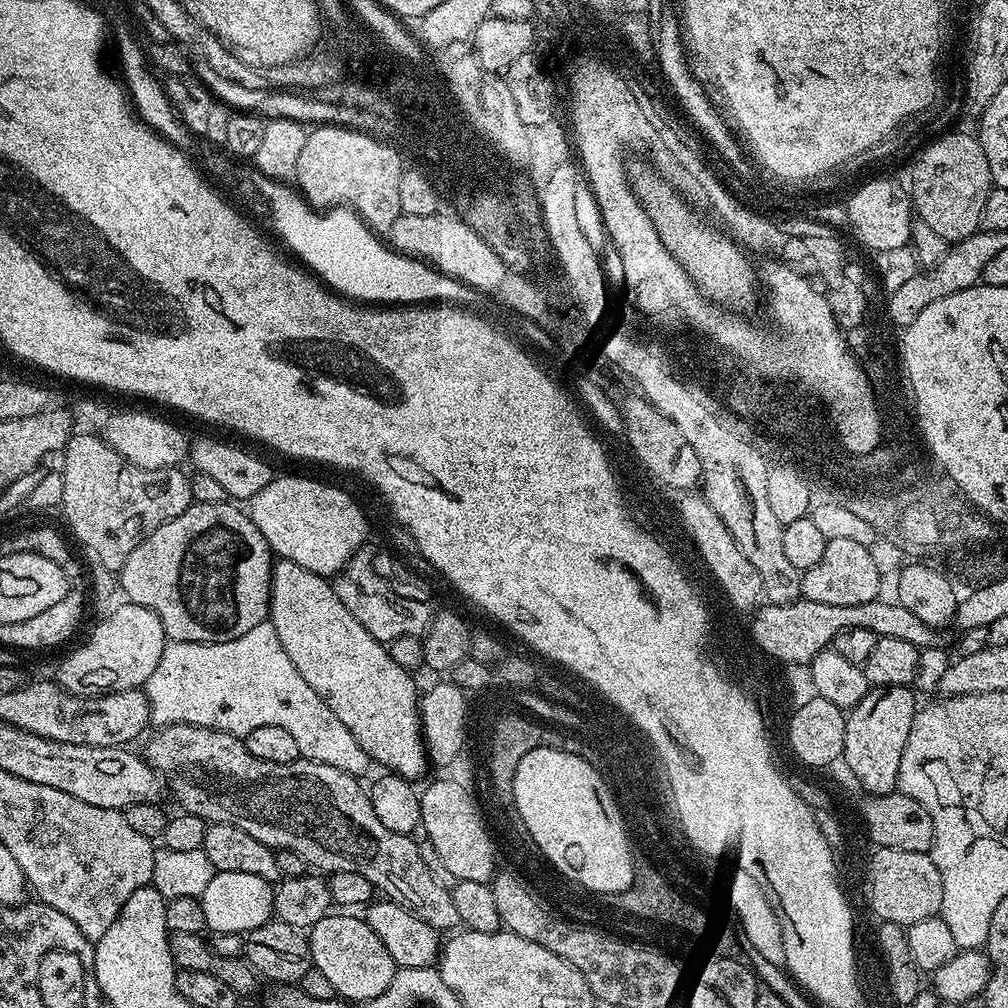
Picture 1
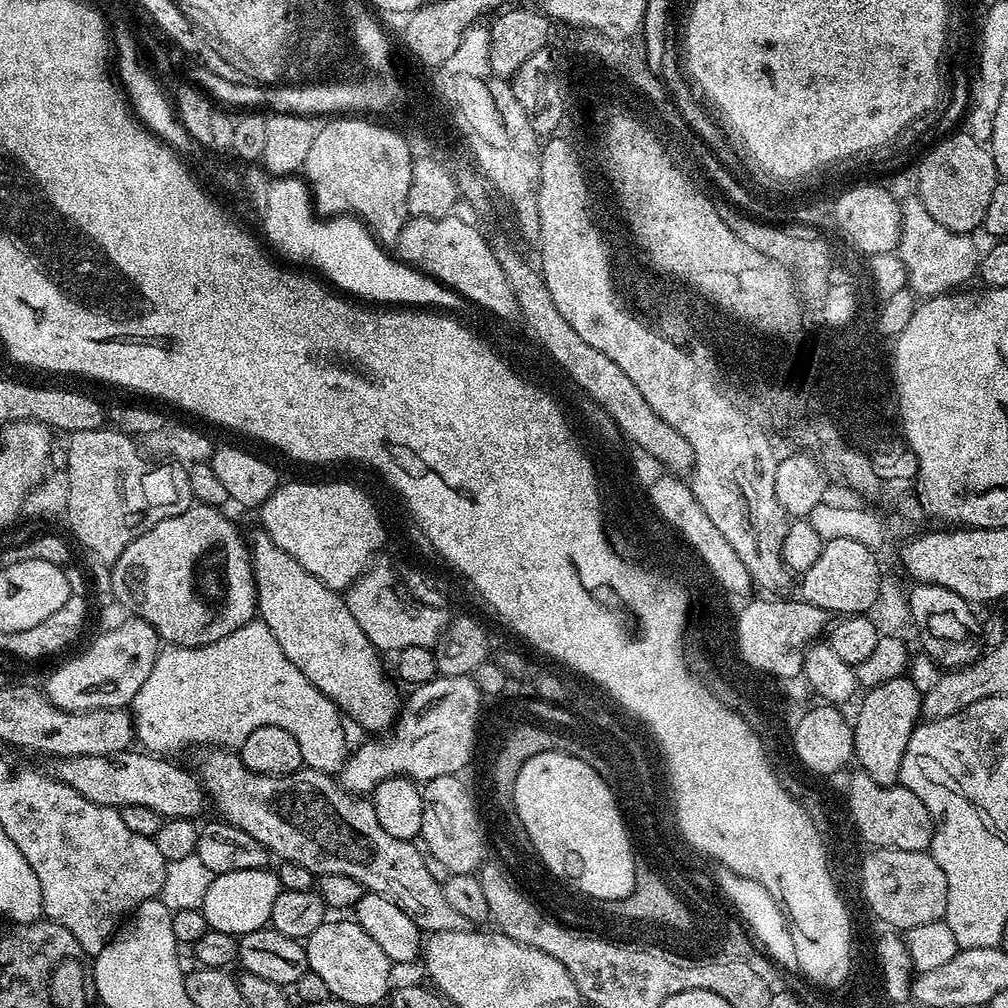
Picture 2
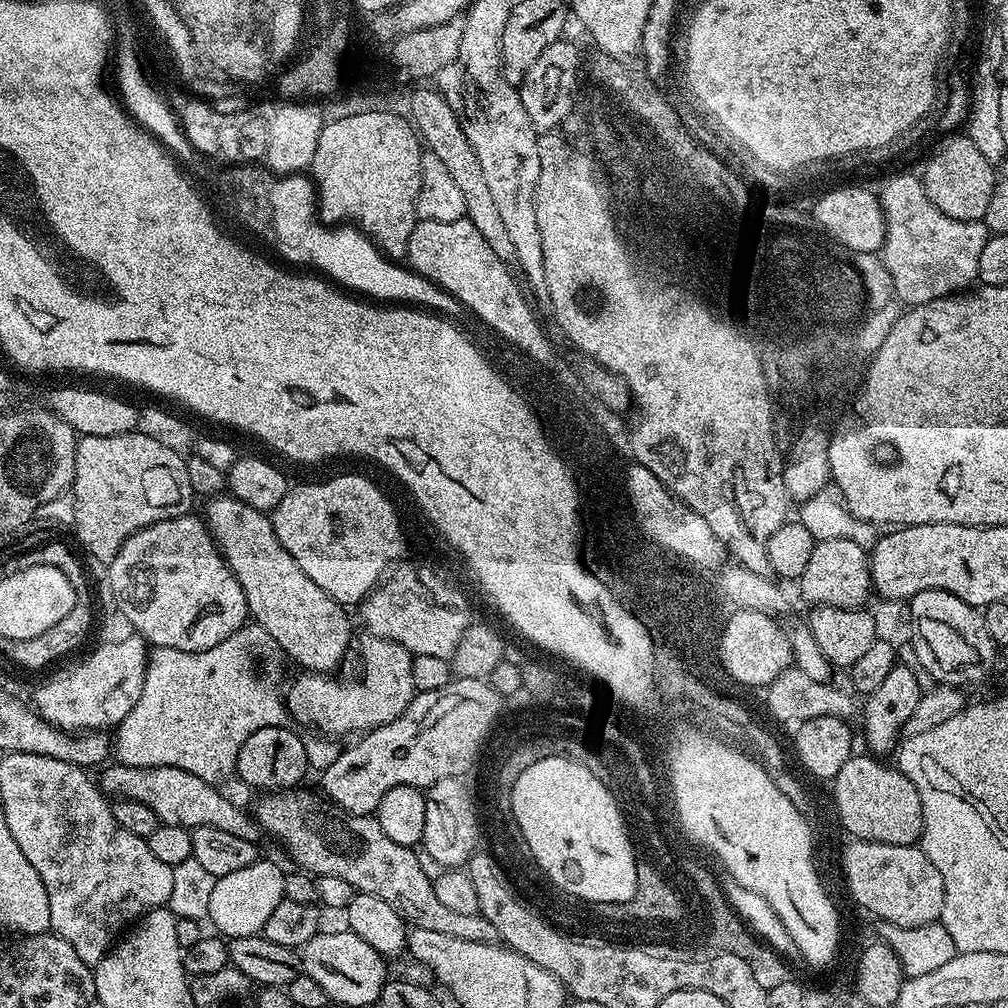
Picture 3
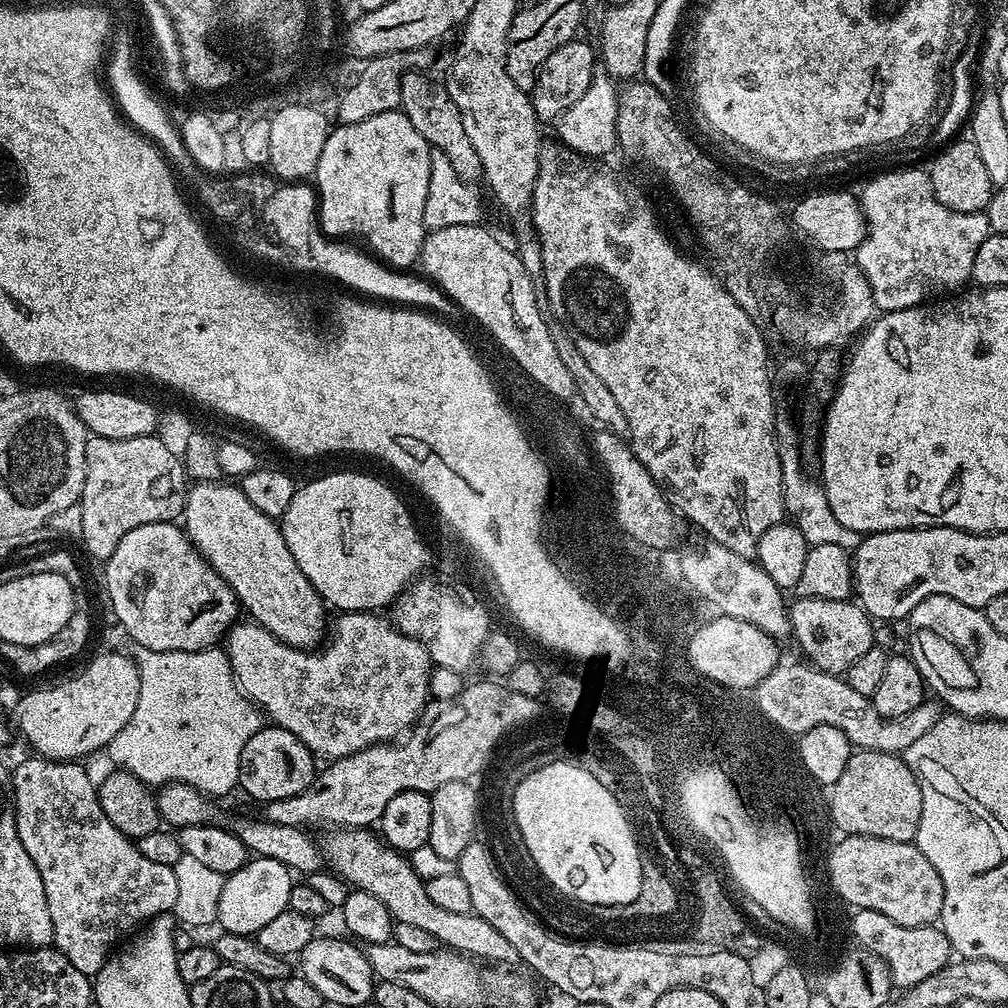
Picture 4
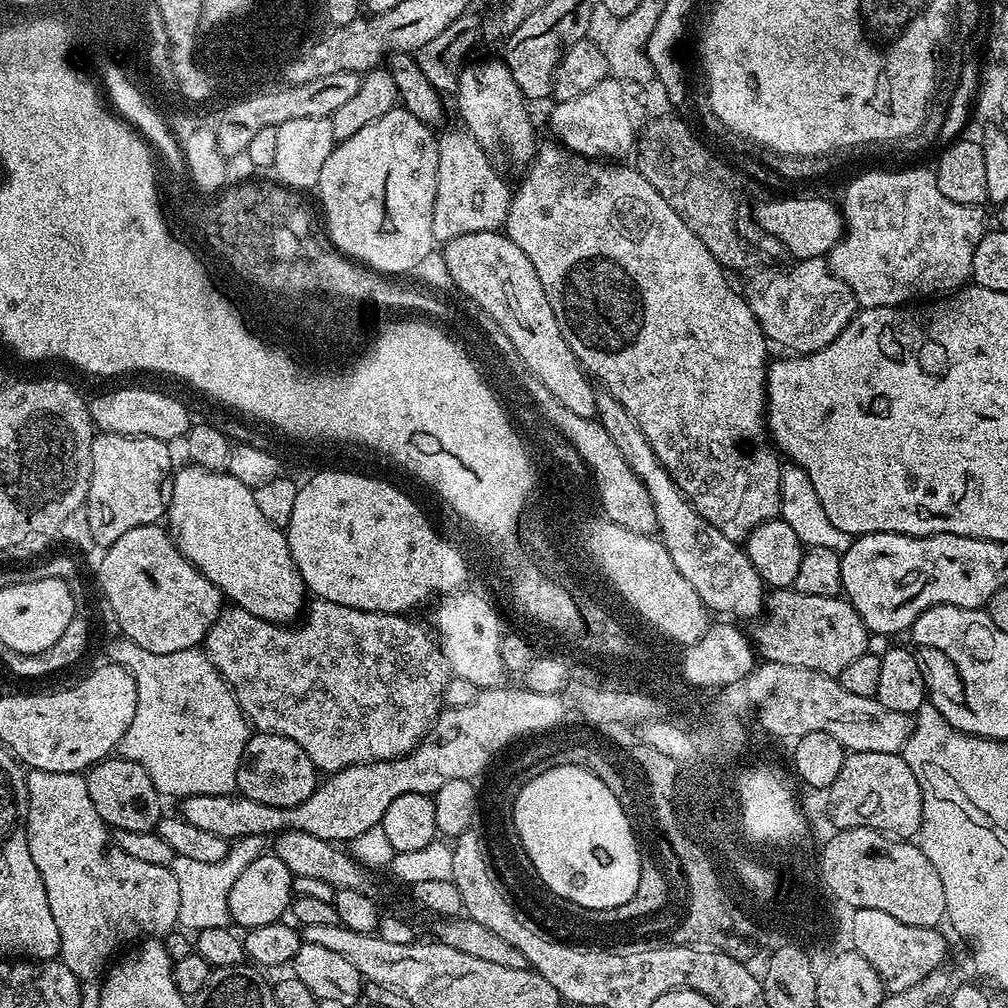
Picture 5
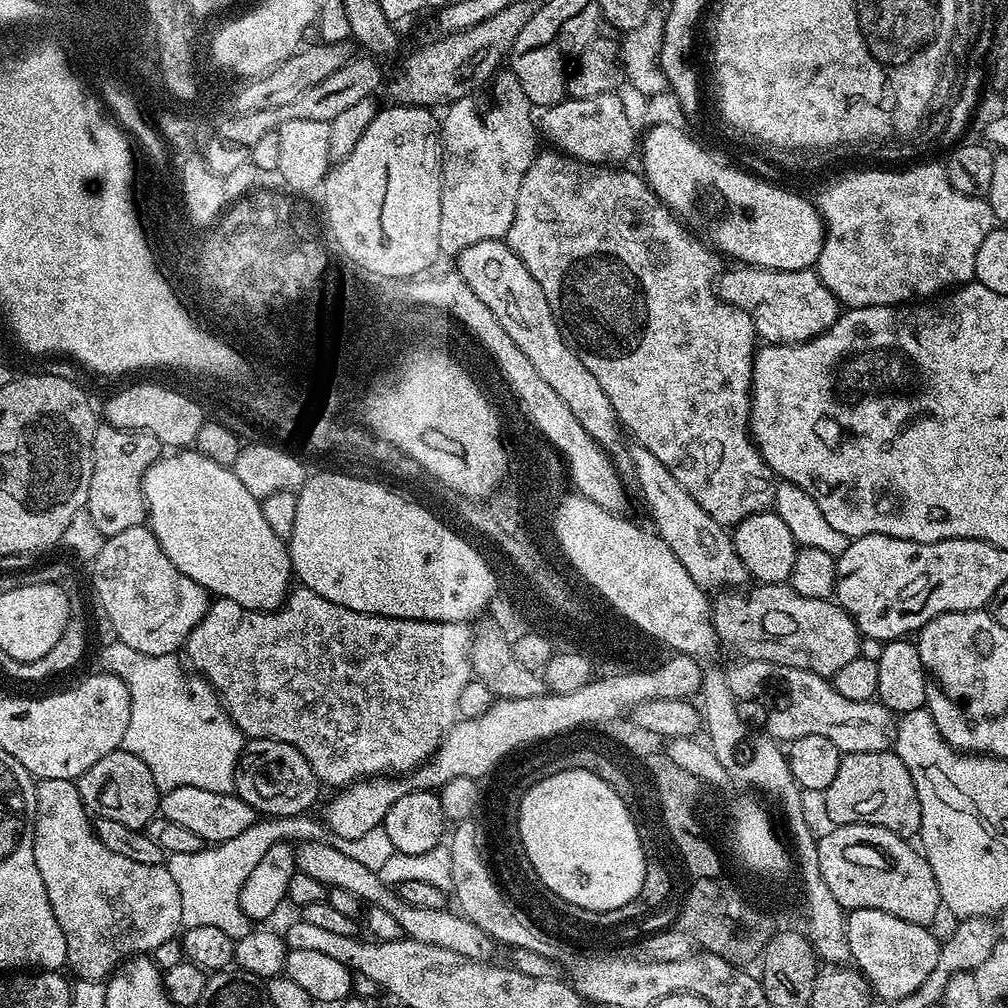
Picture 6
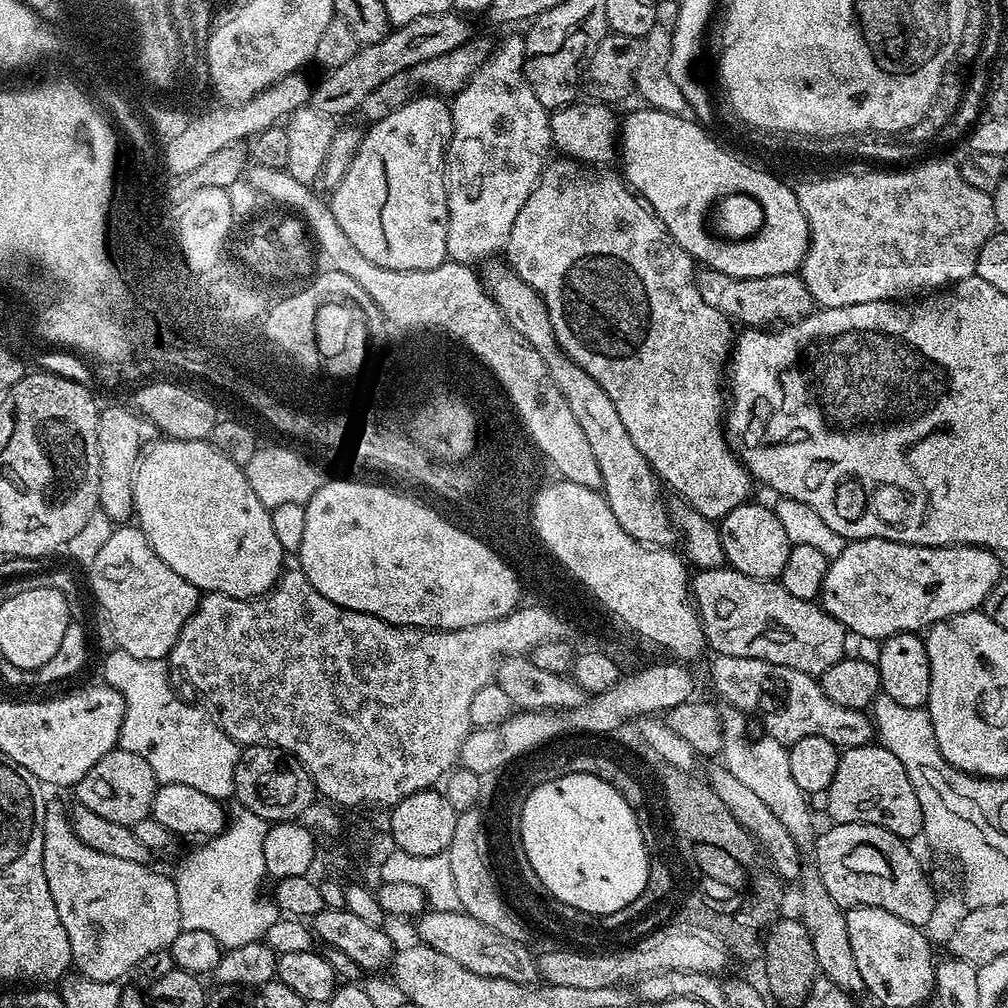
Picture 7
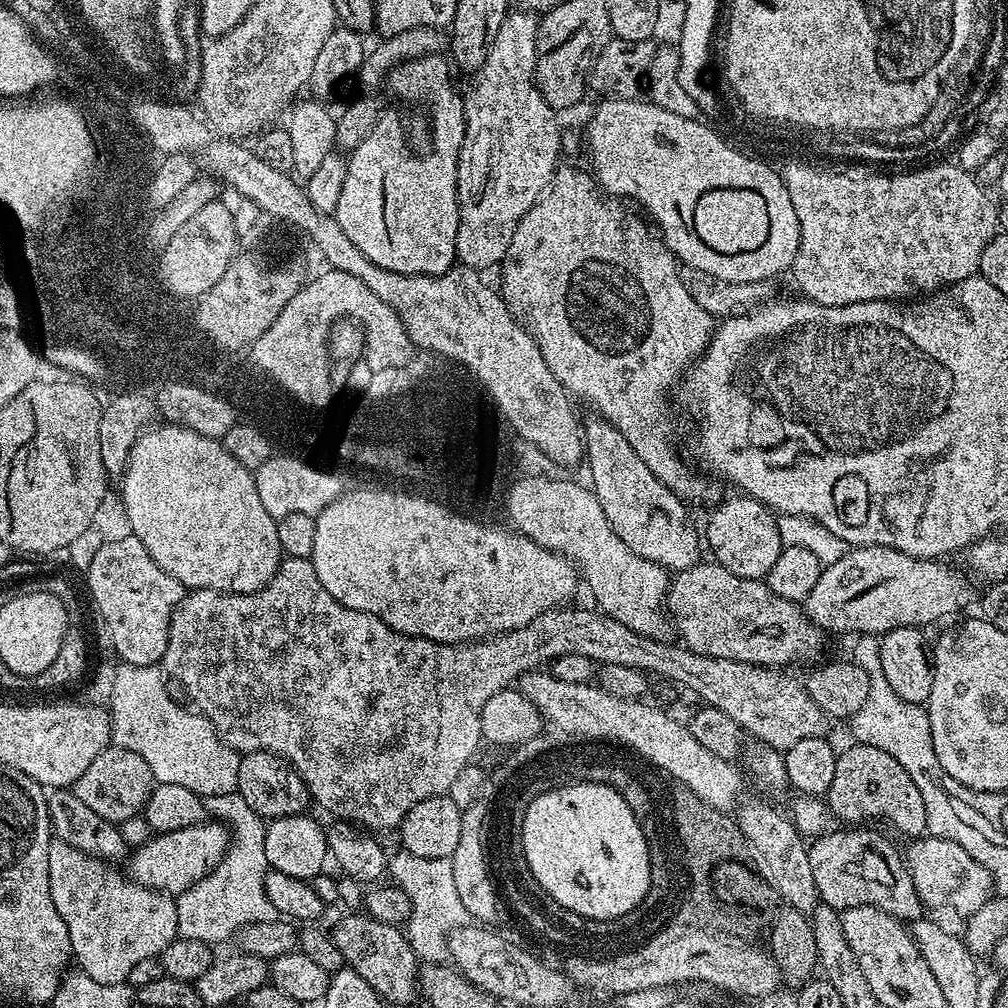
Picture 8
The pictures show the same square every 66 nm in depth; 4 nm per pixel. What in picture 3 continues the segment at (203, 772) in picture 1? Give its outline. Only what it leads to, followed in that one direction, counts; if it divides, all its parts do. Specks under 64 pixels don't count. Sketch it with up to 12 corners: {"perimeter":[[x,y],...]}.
{"perimeter":[[307,787],[254,819],[313,877],[374,894],[409,925],[493,943],[438,902],[417,853]]}

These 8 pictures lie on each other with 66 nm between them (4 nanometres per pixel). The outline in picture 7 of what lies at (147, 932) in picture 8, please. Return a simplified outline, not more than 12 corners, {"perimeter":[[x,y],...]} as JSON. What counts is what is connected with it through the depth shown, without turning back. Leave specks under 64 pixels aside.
{"perimeter":[[43,805],[38,859],[75,971],[115,984],[182,931],[173,877]]}

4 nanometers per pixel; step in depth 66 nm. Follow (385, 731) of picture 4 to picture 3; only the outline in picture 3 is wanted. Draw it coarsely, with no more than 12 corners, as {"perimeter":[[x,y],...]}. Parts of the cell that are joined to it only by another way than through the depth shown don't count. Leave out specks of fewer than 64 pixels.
{"perimeter":[[359,637],[360,680],[301,671],[295,720],[321,737],[363,734],[410,706],[412,653]]}

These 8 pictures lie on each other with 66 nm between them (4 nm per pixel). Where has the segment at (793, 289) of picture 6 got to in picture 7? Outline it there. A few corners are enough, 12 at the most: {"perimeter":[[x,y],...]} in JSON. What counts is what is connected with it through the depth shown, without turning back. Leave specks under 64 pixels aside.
{"perimeter":[[696,273],[706,306],[749,328],[814,308],[798,274],[736,280]]}

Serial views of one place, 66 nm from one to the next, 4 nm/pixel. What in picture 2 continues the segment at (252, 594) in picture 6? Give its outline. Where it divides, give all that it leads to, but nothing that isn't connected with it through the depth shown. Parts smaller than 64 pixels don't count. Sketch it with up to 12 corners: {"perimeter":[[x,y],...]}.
{"perimeter":[[263,530],[259,619],[282,654],[368,734],[402,696],[344,596]]}

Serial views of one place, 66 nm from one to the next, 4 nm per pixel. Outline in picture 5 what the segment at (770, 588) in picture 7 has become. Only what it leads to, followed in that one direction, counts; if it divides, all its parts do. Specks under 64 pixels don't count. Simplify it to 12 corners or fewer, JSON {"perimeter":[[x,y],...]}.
{"perimeter":[[767,593],[750,632],[770,664],[839,677],[868,651],[843,595]]}

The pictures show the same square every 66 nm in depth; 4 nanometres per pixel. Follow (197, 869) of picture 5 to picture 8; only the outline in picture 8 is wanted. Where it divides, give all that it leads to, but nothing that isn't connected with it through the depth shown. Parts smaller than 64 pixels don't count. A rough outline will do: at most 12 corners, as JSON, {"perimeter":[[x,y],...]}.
{"perimeter":[[240,793],[203,797],[228,853],[175,897],[177,937],[217,946],[281,919],[266,820]]}

